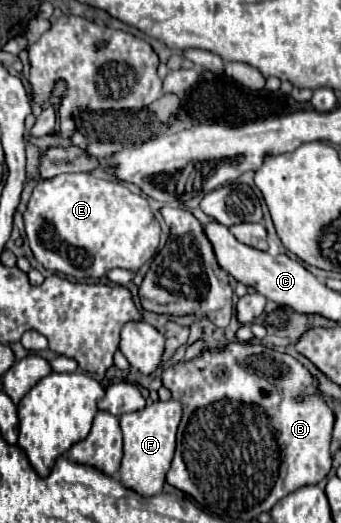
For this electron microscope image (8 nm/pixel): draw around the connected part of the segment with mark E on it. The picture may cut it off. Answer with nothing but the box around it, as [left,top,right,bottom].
[24,173,160,281]

